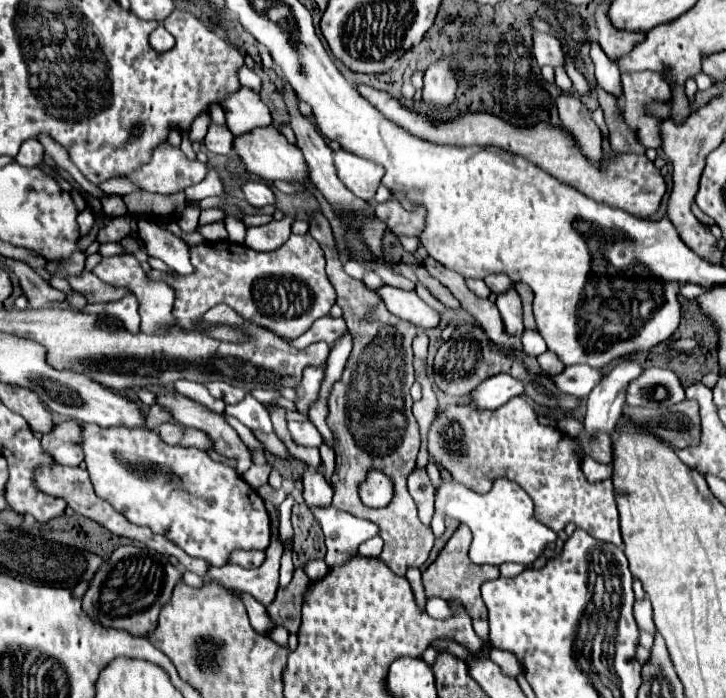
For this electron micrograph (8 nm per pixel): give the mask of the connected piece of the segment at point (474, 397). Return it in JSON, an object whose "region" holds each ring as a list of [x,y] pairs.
{"region":[[[497,374],[487,380],[483,380],[469,396],[469,404],[473,404],[479,410],[493,410],[501,404],[505,404],[513,396],[523,394],[523,382],[509,376],[509,374]]]}

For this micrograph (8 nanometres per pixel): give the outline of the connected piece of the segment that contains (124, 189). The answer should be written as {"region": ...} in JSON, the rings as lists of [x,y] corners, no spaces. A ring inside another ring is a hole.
{"region":[[[113,178],[100,184],[98,188],[105,194],[119,194],[120,196],[141,190],[127,178]]]}

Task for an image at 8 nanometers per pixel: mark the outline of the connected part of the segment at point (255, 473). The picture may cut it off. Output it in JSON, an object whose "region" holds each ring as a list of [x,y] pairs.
{"region":[[[270,464],[253,465],[245,472],[243,479],[255,489],[268,482],[272,466]]]}

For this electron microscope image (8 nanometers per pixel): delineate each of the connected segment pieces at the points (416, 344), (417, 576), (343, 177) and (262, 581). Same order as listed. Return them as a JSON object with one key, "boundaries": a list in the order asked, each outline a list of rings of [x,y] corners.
{"boundaries":[[[[419,333],[413,341],[412,347],[416,357],[426,359],[428,354],[429,338],[425,333]]],[[[409,568],[407,570],[407,580],[411,584],[411,590],[413,590],[413,596],[417,600],[417,606],[423,610],[425,608],[425,594],[423,594],[423,584],[421,584],[421,570],[419,568]]],[[[347,150],[335,152],[335,168],[339,180],[359,198],[373,200],[375,192],[381,184],[381,178],[385,174],[383,166],[379,162],[371,162],[367,158],[355,156]]],[[[271,528],[271,544],[267,548],[267,558],[259,568],[245,570],[237,564],[225,564],[221,568],[209,566],[203,576],[205,584],[219,584],[227,590],[247,592],[255,596],[263,606],[269,606],[275,600],[279,586],[279,560],[283,556],[283,542],[279,540],[279,530]]]]}

